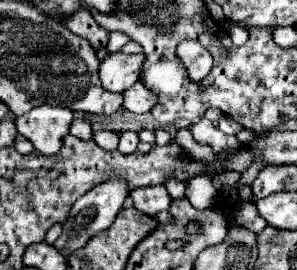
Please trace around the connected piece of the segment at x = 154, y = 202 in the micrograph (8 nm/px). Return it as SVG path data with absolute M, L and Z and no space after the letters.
M154 184L150 188L136 188L130 192L130 198L134 202L134 208L138 208L140 212L148 214L148 216L154 216L162 210L168 210L172 198L170 194L166 192L166 188L160 184Z

